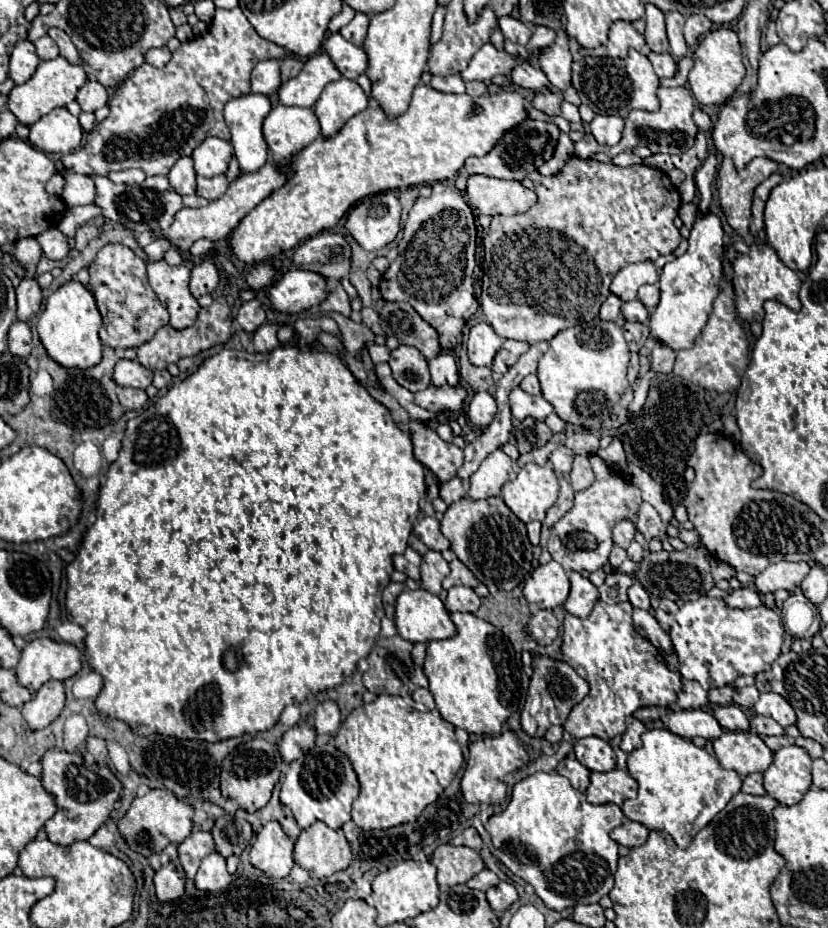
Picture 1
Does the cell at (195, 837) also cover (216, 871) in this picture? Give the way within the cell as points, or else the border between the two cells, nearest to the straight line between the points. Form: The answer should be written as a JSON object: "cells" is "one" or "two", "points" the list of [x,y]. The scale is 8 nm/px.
{"cells":"two","points":[[193,884],[195,881],[198,868],[200,867],[201,861],[206,856],[209,856],[210,854],[212,854],[212,852],[215,851]]}

